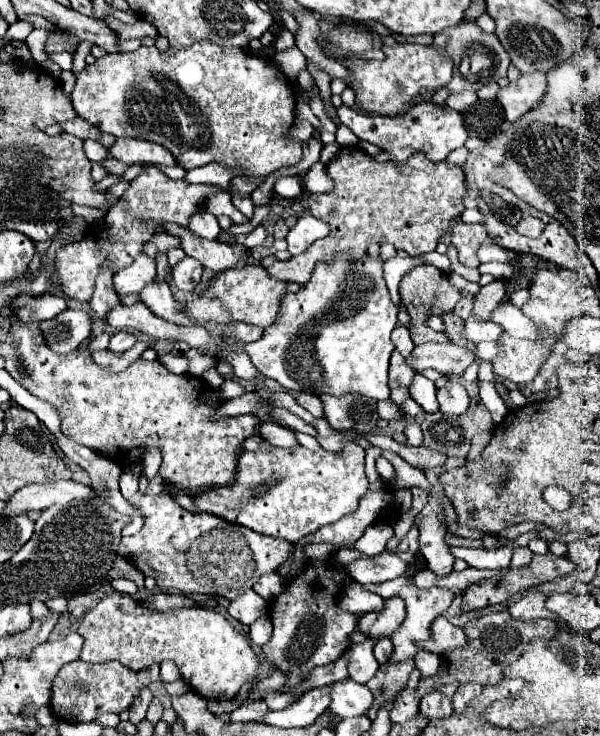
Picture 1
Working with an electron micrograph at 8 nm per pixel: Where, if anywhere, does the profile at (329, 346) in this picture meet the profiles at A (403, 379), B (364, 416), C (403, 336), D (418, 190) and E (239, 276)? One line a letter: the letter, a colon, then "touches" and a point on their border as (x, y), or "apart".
A: touches (390, 357)
B: touches (348, 393)
C: touches (390, 337)
D: touches (329, 260)
E: touches (277, 312)

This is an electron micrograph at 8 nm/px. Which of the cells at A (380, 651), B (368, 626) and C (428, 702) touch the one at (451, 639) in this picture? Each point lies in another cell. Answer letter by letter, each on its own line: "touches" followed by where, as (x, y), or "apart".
A: apart
B: apart
C: apart

